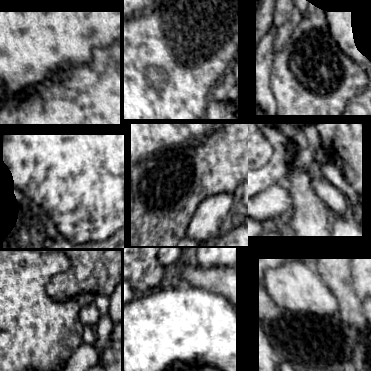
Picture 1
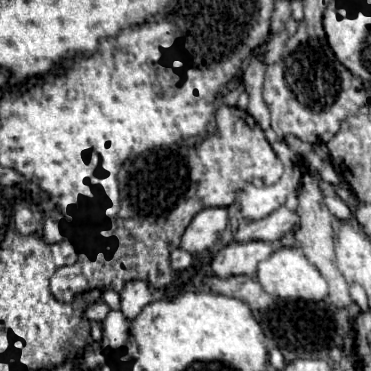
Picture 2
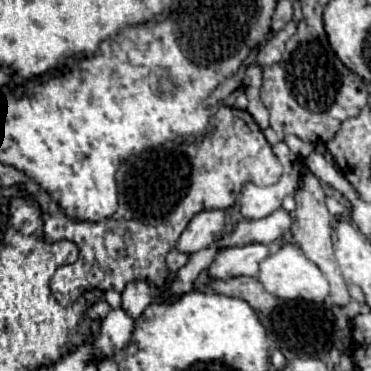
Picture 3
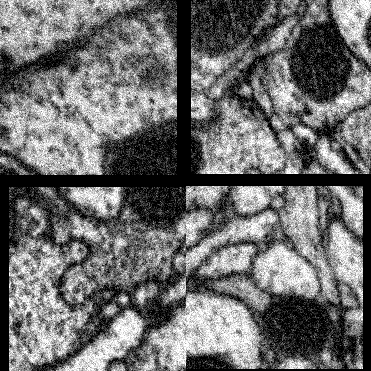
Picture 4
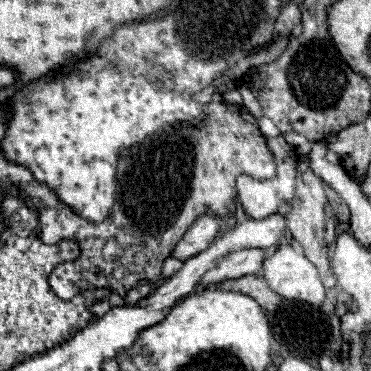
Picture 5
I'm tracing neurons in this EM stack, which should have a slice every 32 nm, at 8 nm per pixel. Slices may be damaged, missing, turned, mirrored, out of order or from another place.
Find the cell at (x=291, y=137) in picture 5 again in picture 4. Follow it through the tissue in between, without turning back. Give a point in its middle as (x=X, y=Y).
(x=304, y=133)

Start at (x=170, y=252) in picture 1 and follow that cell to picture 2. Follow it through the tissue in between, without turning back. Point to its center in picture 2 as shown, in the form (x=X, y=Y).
(x=180, y=260)

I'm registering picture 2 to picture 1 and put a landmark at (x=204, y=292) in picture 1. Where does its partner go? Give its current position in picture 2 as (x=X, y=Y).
(x=221, y=297)

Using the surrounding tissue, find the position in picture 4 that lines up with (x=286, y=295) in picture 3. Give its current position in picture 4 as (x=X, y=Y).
(x=277, y=292)

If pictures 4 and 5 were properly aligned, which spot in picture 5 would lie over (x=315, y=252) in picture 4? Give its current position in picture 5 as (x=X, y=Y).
(x=322, y=259)

